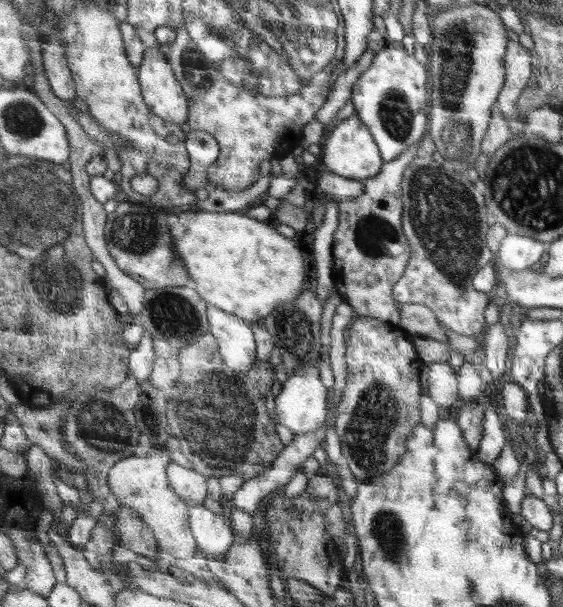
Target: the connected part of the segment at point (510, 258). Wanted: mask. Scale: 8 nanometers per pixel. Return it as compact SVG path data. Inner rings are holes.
M510 232L502 239L496 260L510 270L521 271L538 262L544 252L544 242Z

